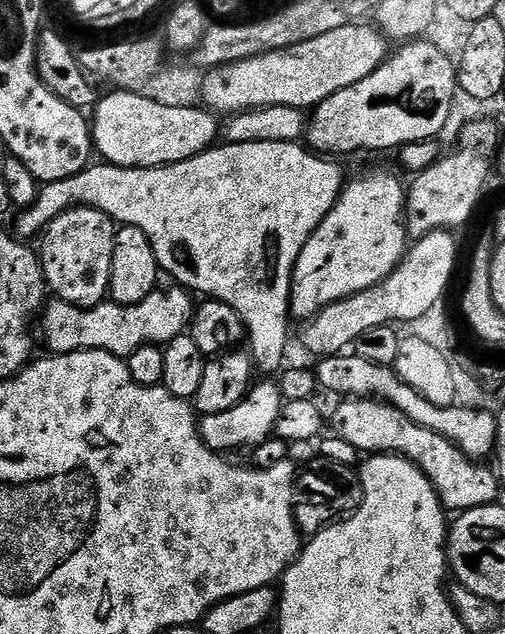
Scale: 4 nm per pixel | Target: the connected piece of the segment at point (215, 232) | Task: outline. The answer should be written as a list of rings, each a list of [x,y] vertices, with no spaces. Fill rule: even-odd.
[[[256,141],[255,143],[223,142],[221,145],[210,147],[209,150],[201,152],[190,160],[182,160],[179,163],[154,168],[124,168],[117,167],[117,165],[110,162],[98,161],[64,181],[45,184],[39,190],[37,199],[19,214],[22,216],[18,219],[19,232],[17,231],[17,234],[26,241],[30,241],[33,235],[35,237],[41,236],[53,219],[60,217],[73,207],[95,207],[97,211],[103,211],[109,219],[114,220],[115,224],[140,229],[140,233],[144,233],[144,237],[148,237],[148,241],[156,253],[156,261],[159,268],[165,274],[167,271],[178,282],[175,284],[181,285],[186,289],[195,287],[200,294],[206,295],[202,297],[209,297],[211,300],[219,303],[232,305],[232,309],[236,309],[236,313],[240,313],[240,321],[246,326],[248,354],[256,368],[257,374],[262,377],[274,377],[283,370],[284,364],[287,362],[287,360],[285,361],[286,346],[290,343],[290,323],[292,324],[290,282],[294,276],[294,266],[304,249],[304,245],[308,245],[312,233],[316,233],[320,221],[324,221],[324,217],[328,217],[331,209],[338,204],[338,198],[342,195],[342,189],[348,182],[347,176],[342,176],[341,169],[334,164],[337,162],[331,161],[329,158],[323,157],[321,154],[315,153],[305,146],[302,148],[302,146],[301,142],[285,143],[284,141]]]

